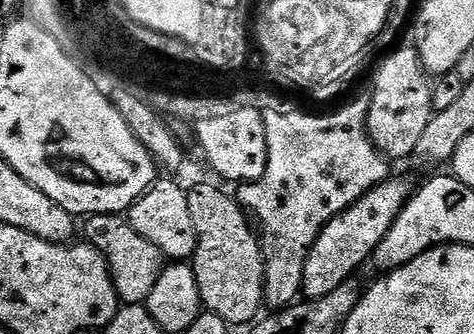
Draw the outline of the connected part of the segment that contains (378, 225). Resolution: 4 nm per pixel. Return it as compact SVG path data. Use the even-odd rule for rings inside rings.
M388 177L386 182L374 186L361 200L357 200L345 212L341 212L317 236L313 248L307 253L305 272L303 273L304 299L316 299L328 296L334 292L345 280L358 275L362 266L372 261L377 244L389 236L389 228L399 218L400 212L406 206L413 193L410 186L403 178Z

